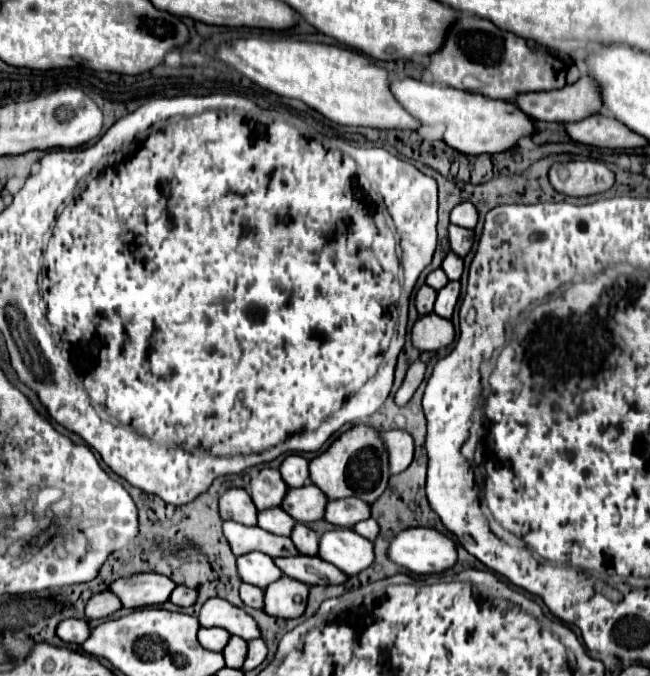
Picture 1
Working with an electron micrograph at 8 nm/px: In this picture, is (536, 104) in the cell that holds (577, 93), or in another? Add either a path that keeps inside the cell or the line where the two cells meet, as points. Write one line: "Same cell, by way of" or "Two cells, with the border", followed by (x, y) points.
Same cell, by way of (556, 97)

